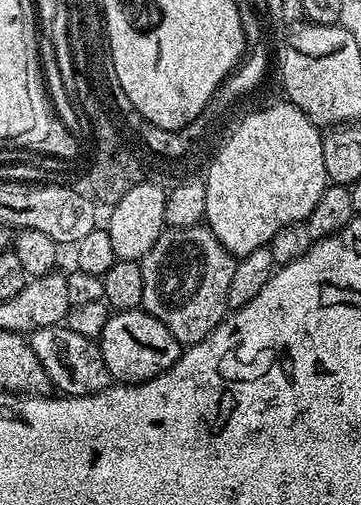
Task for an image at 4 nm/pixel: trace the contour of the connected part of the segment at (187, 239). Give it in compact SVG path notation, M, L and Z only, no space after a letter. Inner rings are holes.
M206 225L164 230L141 261L142 310L149 312L181 345L200 343L228 314L227 298L236 260Z

